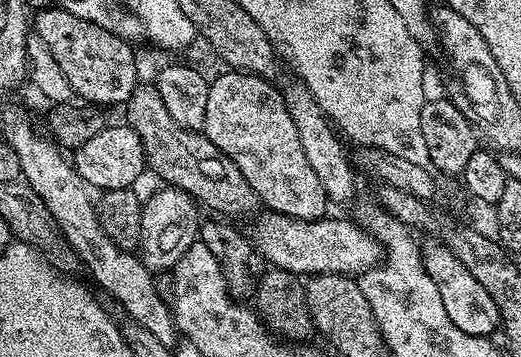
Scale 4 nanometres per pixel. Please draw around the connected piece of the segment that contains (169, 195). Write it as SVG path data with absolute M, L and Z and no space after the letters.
M160 186L149 200L147 197L143 201L143 205L139 258L154 274L169 271L178 262L178 258L182 258L182 254L186 254L186 250L197 243L202 223L201 209L189 192L171 186Z

